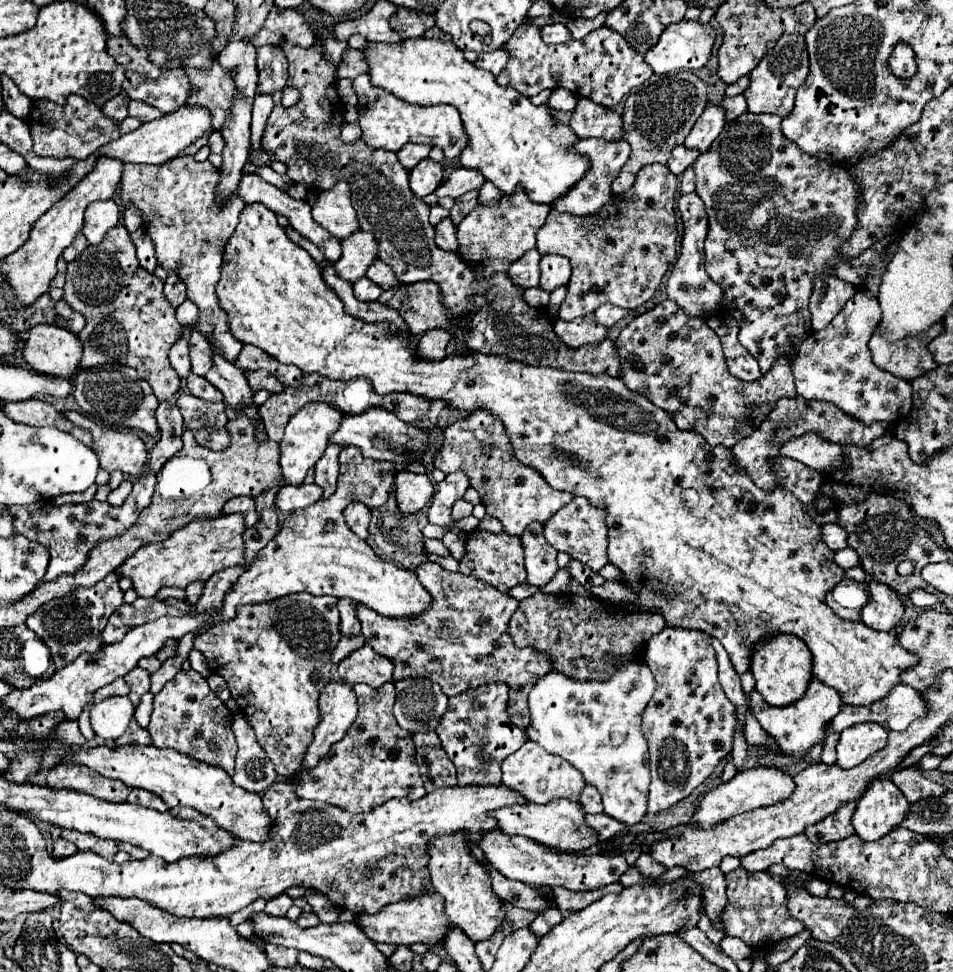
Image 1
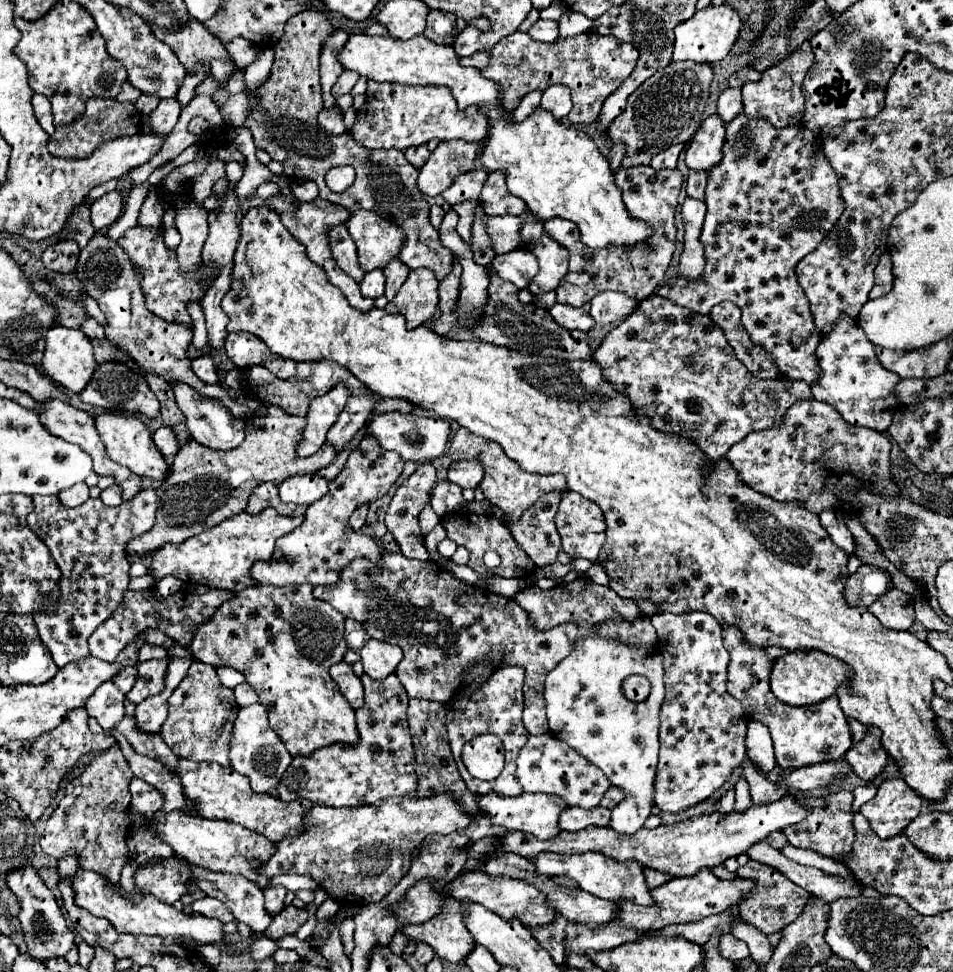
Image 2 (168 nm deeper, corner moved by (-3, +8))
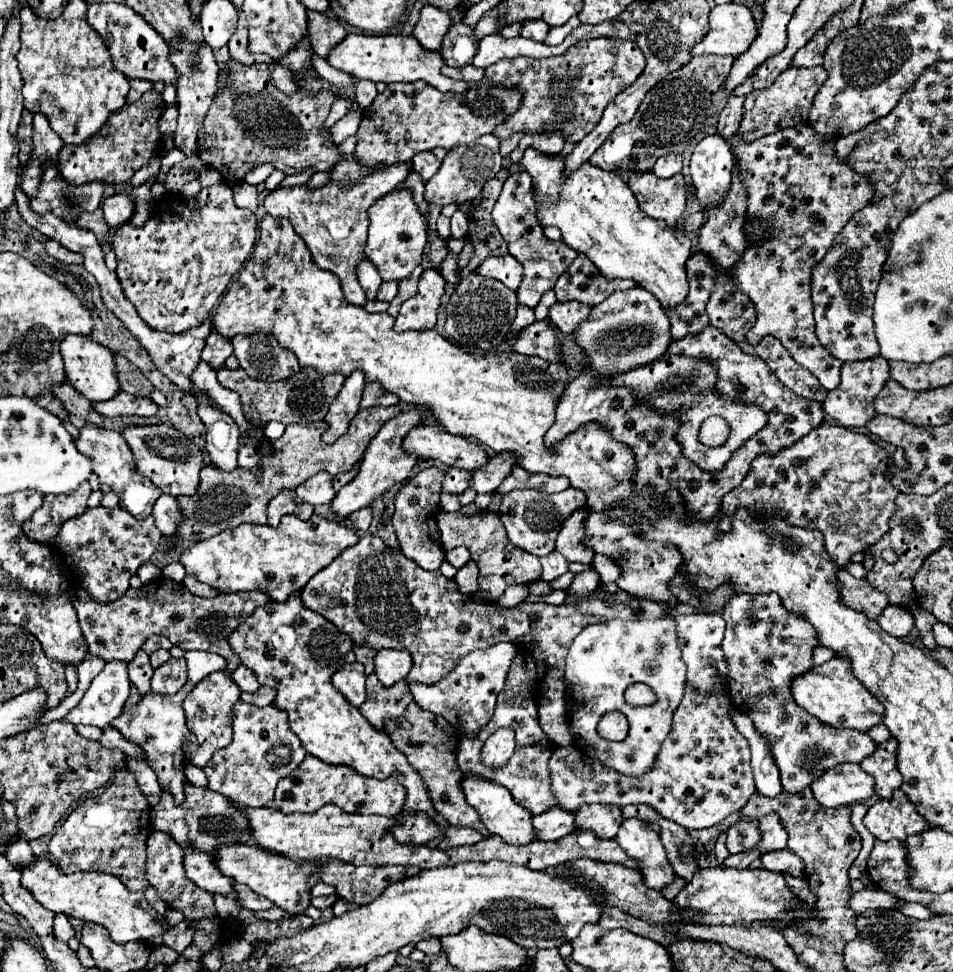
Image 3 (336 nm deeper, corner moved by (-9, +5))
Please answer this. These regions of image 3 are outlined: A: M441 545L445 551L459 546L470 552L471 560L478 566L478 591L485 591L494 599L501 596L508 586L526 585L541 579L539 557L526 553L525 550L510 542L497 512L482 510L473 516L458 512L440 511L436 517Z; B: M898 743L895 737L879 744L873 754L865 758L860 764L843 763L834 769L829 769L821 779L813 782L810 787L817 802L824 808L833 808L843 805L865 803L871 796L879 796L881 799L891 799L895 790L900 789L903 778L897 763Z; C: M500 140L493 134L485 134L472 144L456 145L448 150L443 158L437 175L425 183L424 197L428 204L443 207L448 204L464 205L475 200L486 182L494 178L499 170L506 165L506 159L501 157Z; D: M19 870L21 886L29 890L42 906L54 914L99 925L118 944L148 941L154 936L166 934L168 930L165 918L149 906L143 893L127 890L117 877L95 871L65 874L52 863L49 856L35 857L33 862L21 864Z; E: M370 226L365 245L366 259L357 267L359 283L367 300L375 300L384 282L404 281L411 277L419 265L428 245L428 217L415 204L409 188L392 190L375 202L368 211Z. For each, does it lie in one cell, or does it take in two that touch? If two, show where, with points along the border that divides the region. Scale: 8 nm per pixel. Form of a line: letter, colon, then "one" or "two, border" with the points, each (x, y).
A: one
B: two, border (859, 765), (874, 780), (876, 793)
C: one
D: one
E: two, border (366, 259), (374, 265), (378, 275), (384, 280)

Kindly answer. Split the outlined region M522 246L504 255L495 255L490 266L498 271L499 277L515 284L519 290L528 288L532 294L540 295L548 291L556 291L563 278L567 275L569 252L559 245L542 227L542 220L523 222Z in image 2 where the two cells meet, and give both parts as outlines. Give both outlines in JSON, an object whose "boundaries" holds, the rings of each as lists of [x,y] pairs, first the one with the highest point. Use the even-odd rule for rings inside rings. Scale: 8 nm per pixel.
{"boundaries":[[[[542,220],[523,222],[520,235],[522,236],[520,249],[533,252],[539,262],[537,276],[531,280],[528,289],[536,296],[556,291],[567,275],[569,252],[545,233]]],[[[514,249],[504,255],[495,255],[490,266],[498,271],[499,277],[515,284],[519,290],[528,288],[531,280],[537,276],[539,262],[533,252]]]]}

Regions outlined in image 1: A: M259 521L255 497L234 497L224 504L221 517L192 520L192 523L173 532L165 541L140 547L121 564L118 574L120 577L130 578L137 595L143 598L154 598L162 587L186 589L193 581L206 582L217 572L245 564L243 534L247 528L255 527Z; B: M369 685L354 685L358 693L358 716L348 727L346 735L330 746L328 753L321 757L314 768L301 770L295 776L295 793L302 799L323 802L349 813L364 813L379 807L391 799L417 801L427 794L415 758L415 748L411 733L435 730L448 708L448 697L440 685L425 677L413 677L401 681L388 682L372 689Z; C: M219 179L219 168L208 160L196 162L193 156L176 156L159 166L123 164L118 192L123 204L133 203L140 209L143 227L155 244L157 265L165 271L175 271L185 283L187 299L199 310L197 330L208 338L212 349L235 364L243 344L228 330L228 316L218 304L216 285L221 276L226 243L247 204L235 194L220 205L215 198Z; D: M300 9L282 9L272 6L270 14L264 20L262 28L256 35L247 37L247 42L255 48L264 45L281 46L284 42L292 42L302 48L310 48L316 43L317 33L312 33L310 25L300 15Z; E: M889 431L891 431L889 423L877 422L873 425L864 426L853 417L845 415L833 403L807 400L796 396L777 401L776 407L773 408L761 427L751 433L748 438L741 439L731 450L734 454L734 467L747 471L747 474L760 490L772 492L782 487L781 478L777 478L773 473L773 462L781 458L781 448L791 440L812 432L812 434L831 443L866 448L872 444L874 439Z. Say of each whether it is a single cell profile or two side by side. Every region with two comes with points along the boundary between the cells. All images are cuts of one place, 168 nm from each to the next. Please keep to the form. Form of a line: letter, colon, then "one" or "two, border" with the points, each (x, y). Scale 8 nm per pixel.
A: two, border (223, 514), (240, 513), (247, 527)
B: two, border (393, 682), (396, 696), (392, 705), (392, 712), (397, 723), (410, 734)
C: one
D: one
E: one

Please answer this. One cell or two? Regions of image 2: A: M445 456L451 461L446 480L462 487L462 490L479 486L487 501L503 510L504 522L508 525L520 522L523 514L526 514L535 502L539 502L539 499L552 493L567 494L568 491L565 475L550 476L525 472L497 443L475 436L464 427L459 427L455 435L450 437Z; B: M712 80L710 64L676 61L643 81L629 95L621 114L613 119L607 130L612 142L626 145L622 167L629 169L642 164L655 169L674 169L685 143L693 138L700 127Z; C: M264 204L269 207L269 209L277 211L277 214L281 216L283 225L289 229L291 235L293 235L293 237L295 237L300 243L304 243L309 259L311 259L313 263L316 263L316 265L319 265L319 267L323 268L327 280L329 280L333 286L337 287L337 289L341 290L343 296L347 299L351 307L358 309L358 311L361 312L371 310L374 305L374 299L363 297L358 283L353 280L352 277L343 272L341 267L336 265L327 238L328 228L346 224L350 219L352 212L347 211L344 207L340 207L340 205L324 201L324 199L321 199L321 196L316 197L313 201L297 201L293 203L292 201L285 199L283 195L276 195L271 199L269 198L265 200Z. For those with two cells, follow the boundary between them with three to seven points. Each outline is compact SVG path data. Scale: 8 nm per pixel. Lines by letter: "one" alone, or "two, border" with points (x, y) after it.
A: two, border (451, 462), (475, 459), (481, 465), (483, 472), (482, 478), (478, 483), (479, 485)
B: two, border (684, 144), (676, 142), (666, 149), (660, 150), (650, 160), (650, 164)
C: one

